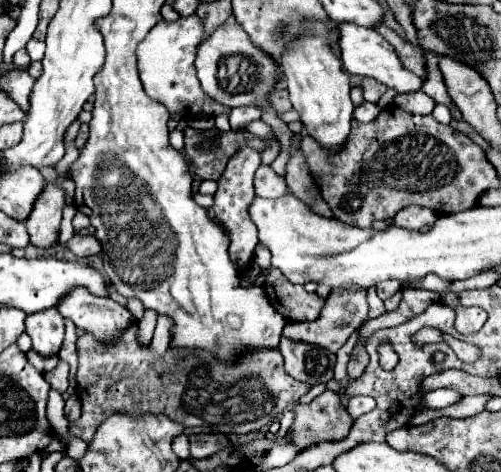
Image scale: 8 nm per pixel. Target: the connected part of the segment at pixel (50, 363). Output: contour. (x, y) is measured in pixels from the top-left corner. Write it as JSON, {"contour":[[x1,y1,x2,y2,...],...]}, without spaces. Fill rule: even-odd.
{"contour":[[28,351,26,357,28,357,28,361,30,361,40,373,50,371,50,369,58,363,58,355,54,355,54,359,40,359,40,355,36,355,36,351]]}

